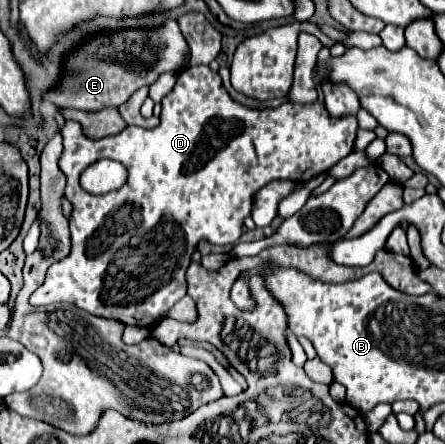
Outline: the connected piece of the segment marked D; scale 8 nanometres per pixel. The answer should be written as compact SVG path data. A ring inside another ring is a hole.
M191 66L181 72L175 88L163 98L161 124L157 128L145 130L127 126L117 136L89 140L83 136L79 122L67 120L61 134L63 154L59 158L59 168L67 178L65 196L73 204L73 214L69 220L71 252L63 260L49 266L43 286L31 294L31 304L45 306L53 302L71 302L89 314L149 328L161 318L163 312L185 296L185 270L197 242L237 242L243 220L251 214L253 194L267 182L307 182L335 166L341 158L353 152L357 118L333 118L319 100L305 106L287 102L279 108L251 110L227 94L221 84L221 76L209 66ZM101 158L121 162L127 170L127 182L115 192L95 196L79 186L79 176L87 166Z

